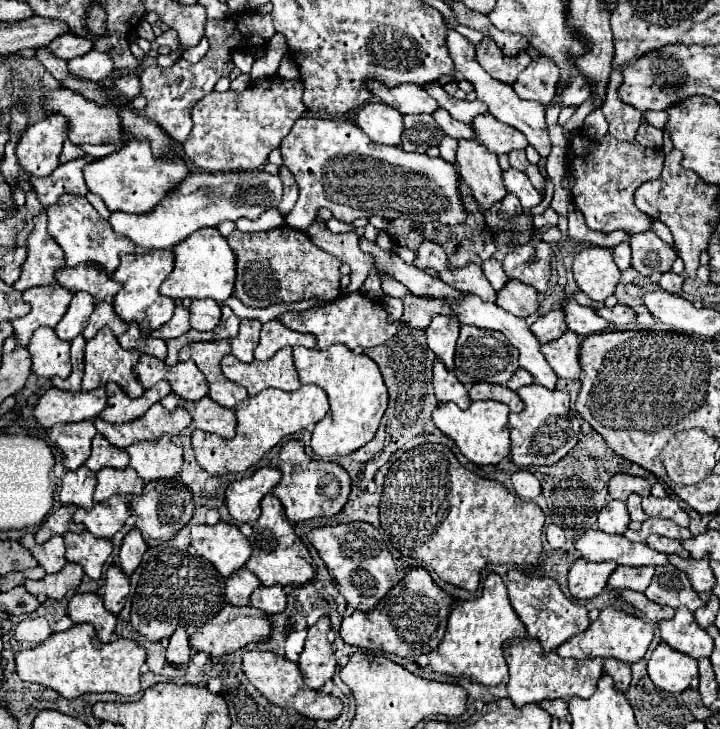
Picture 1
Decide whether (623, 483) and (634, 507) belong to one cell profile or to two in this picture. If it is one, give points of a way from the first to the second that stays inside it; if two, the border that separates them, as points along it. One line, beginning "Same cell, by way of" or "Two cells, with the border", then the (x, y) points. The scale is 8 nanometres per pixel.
Two cells, with the border (625, 501), (628, 499), (628, 496), (630, 496), (630, 494), (633, 493), (639, 494), (642, 497)

